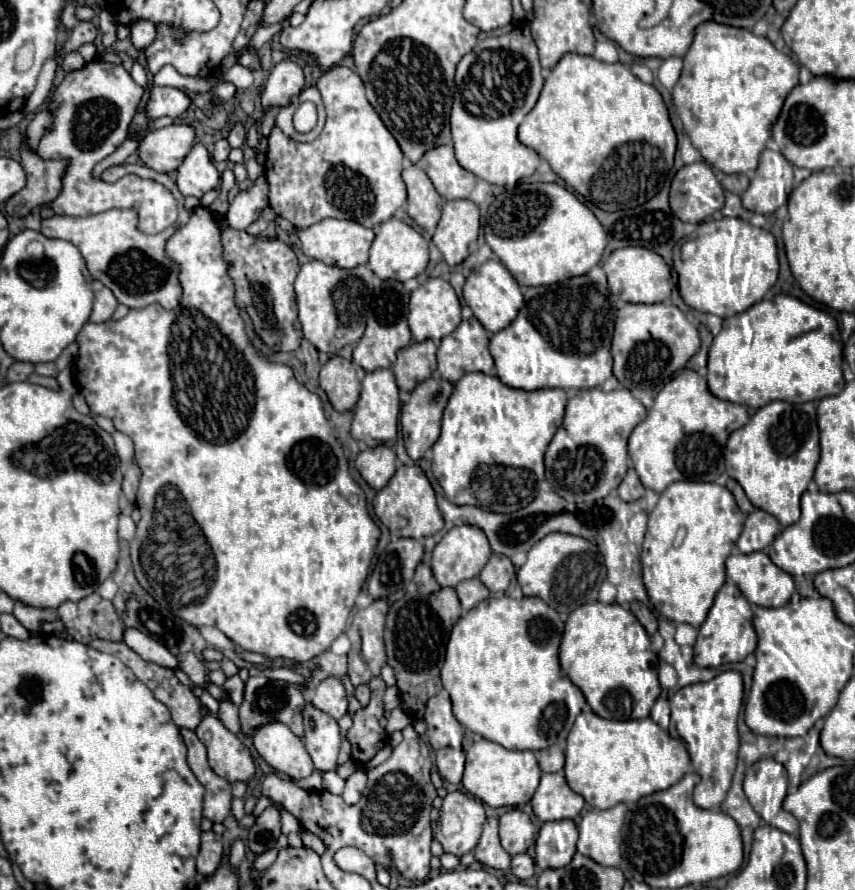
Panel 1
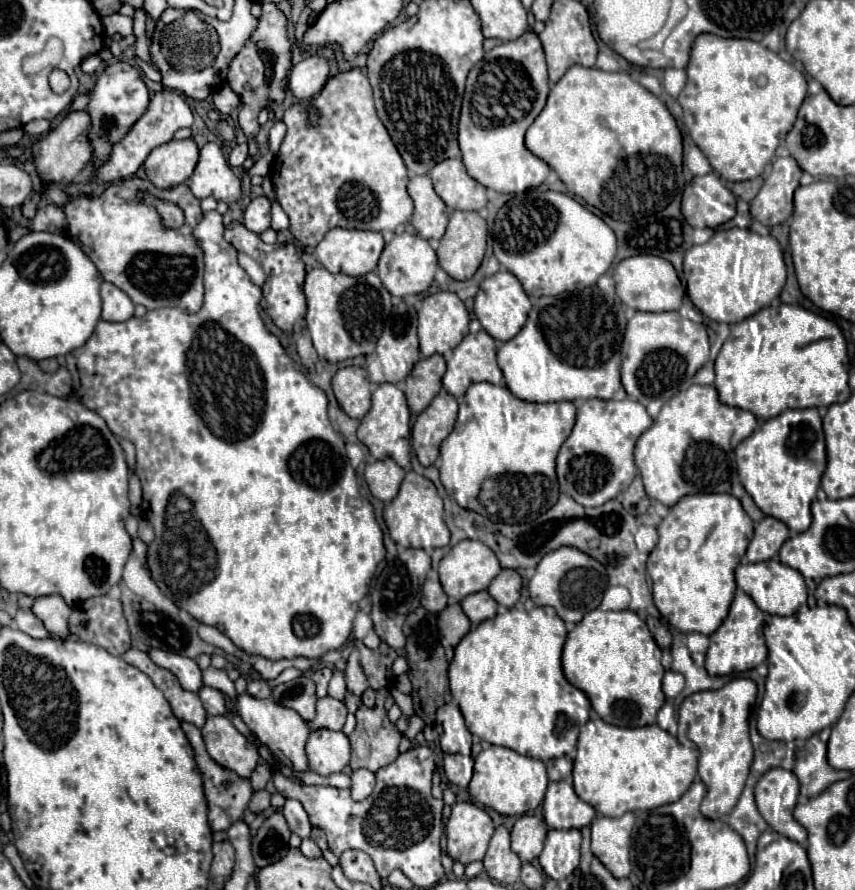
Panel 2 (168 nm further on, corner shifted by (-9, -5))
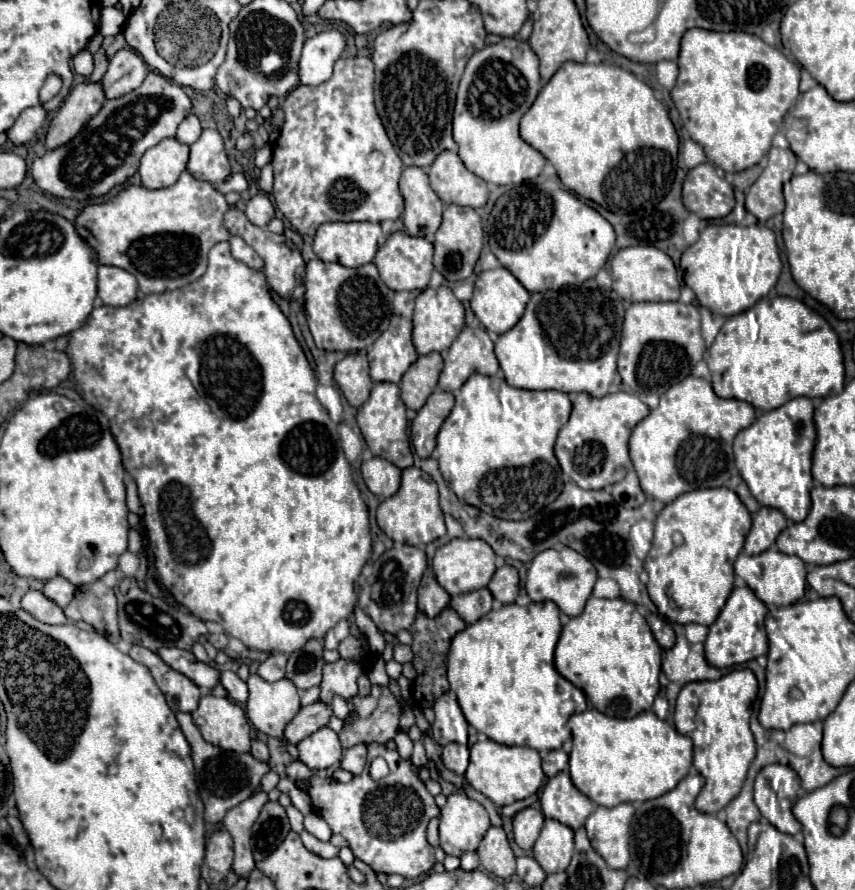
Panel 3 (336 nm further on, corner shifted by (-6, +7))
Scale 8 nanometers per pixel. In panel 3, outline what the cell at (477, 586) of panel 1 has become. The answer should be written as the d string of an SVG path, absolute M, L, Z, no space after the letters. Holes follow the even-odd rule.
M480 588L480 590L472 590L472 592L466 592L466 594L452 596L450 606L458 612L458 616L466 624L472 624L480 616L484 616L484 612L490 612L492 600L494 598L492 598L490 590L488 588Z

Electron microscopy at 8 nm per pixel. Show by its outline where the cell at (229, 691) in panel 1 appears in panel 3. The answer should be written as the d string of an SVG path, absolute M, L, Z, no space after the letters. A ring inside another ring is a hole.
M270 654L268 660L264 660L264 662L258 666L258 672L256 672L256 674L258 674L260 678L264 678L266 682L282 680L282 678L284 678L286 660L288 660L286 654Z

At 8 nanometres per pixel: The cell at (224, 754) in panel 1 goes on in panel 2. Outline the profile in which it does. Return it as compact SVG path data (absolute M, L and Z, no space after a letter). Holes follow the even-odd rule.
M209 716L201 734L209 756L217 764L237 772L241 778L251 776L257 766L259 752L227 716Z

